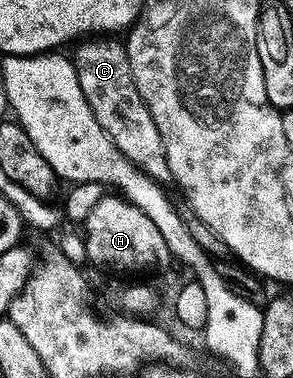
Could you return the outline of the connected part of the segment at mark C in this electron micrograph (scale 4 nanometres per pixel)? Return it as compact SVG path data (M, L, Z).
M89 37L78 42L76 47L77 52L72 52L71 58L79 77L79 89L83 89L83 97L87 97L87 105L91 105L95 121L99 121L102 129L109 134L110 141L144 175L158 181L168 180L170 174L165 146L155 125L155 117L151 117L143 97L139 97L124 42L117 37Z

